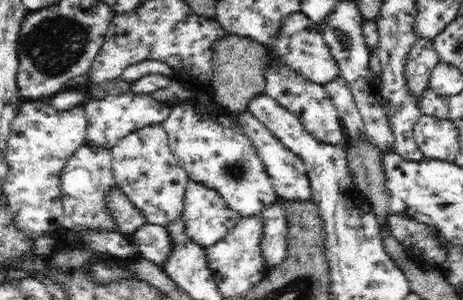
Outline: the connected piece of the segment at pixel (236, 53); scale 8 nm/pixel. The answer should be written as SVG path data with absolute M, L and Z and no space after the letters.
M230 35L216 43L213 52L213 101L225 113L239 114L248 108L248 102L261 93L266 94L264 72L268 69L271 58L268 48L252 39Z

